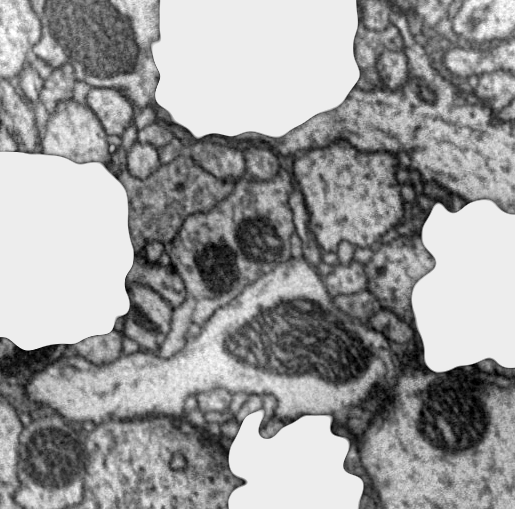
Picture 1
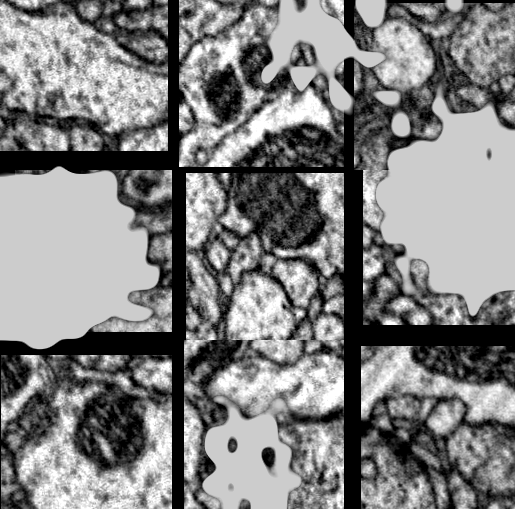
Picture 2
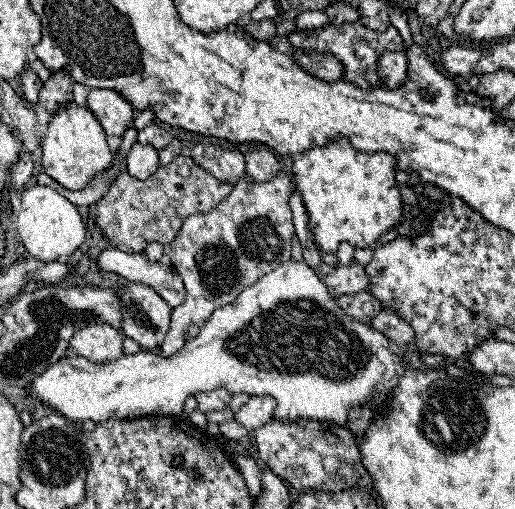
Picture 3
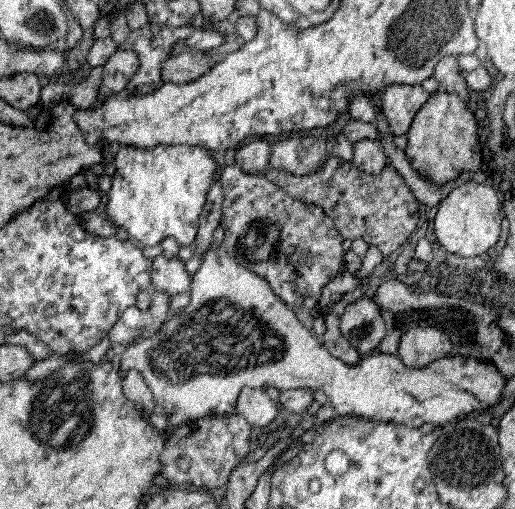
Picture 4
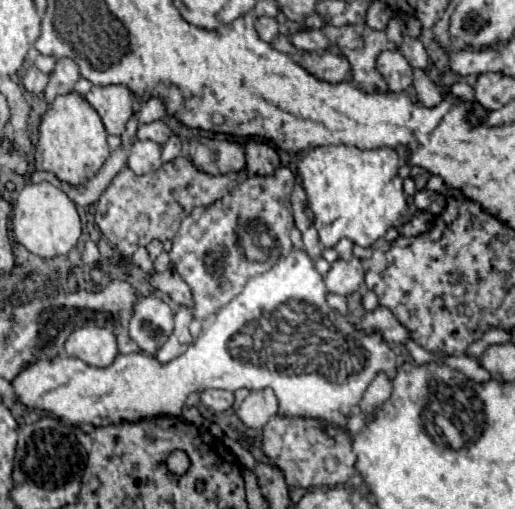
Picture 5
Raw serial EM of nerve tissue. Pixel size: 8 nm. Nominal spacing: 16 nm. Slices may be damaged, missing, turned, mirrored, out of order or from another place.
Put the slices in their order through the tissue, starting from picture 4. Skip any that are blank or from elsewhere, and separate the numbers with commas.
4, 5, 2, 1, 3

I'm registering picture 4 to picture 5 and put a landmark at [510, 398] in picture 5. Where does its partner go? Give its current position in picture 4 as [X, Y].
[4, 398]

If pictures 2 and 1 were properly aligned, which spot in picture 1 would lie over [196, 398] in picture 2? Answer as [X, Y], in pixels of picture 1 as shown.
[13, 399]

